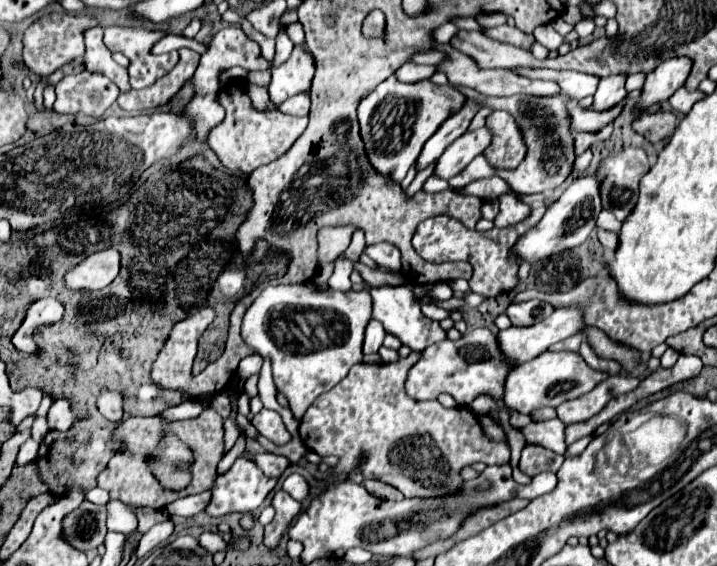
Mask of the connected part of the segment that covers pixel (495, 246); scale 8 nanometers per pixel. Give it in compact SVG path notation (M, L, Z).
M539 205L533 207L533 211L529 213L529 217L517 225L511 225L509 229L491 229L491 231L471 231L467 227L463 227L459 221L455 221L453 217L447 215L439 215L439 217L431 217L425 219L419 227L417 233L413 237L413 247L415 251L431 263L445 263L445 261L467 261L473 265L473 277L469 279L469 289L473 293L479 293L483 297L497 297L503 291L511 291L517 285L517 265L509 263L509 249L513 247L513 243L527 231L531 229L545 213L547 205Z

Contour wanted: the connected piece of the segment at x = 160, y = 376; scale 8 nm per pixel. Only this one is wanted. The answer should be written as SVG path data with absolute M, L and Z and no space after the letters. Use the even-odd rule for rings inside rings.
M253 293L251 297L243 297L243 299L237 303L237 307L235 307L233 313L231 313L231 325L229 325L229 337L227 337L225 353L223 353L217 361L213 361L213 363L217 363L217 367L207 367L207 369L205 369L203 373L199 373L199 375L193 375L193 373L191 373L193 359L195 359L195 355L197 355L197 341L199 341L201 333L207 329L207 325L213 321L215 311L213 311L211 307L205 307L205 309L199 309L195 315L189 315L187 319L179 321L177 325L173 325L173 329L171 329L171 333L169 333L169 337L167 337L163 349L159 351L159 355L157 355L157 359L155 359L153 367L151 367L151 379L155 381L155 385L165 387L165 389L179 391L179 393L183 393L183 395L189 395L191 399L195 399L197 395L201 397L201 395L217 395L217 393L223 393L223 391L227 389L229 381L233 379L239 361L241 361L243 357L255 353L255 351L241 339L241 335L239 335L239 329L241 329L241 323L243 323L243 315L245 315L245 311L249 309L249 305L253 303L255 295L257 295L257 293Z

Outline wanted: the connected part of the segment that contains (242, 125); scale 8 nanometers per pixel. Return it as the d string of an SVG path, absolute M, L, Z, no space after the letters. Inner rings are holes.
M233 82L231 87L219 91L219 102L225 111L227 117L221 125L209 133L209 147L217 153L219 161L231 169L231 171L241 171L249 175L251 171L259 169L261 165L267 165L281 155L285 155L291 145L297 141L297 137L305 131L307 127L307 117L293 117L285 115L281 111L271 111L271 113L259 113L253 109L249 97L245 95L245 85Z

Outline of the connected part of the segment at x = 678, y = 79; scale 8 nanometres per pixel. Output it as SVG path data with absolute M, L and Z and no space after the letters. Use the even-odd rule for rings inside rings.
M673 57L673 61L661 63L653 73L647 75L639 103L635 105L639 113L667 101L679 87L685 85L685 79L691 71L691 61L687 57Z

